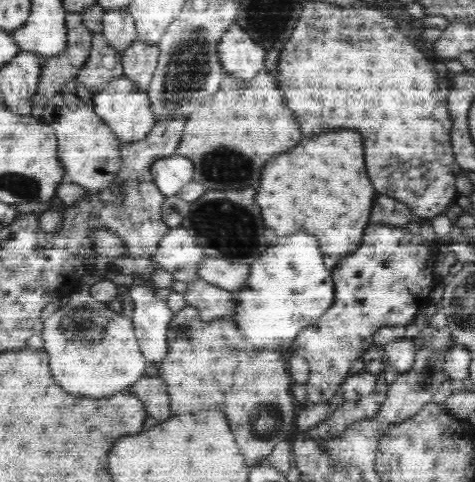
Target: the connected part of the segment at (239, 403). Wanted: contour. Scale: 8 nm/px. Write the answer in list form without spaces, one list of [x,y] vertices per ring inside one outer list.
[[[186,305],[174,314],[167,332],[168,352],[165,360],[158,366],[158,375],[169,386],[169,400],[171,400],[171,412],[183,414],[183,412],[195,412],[199,408],[219,408],[231,426],[231,432],[237,438],[237,444],[243,450],[243,456],[247,458],[247,466],[261,464],[269,454],[272,454],[275,444],[287,441],[295,422],[295,406],[292,396],[292,376],[287,372],[288,364],[285,364],[285,352],[257,352],[251,348],[251,344],[241,336],[235,322],[229,317],[219,318],[212,322],[204,322],[200,318],[195,306]]]

